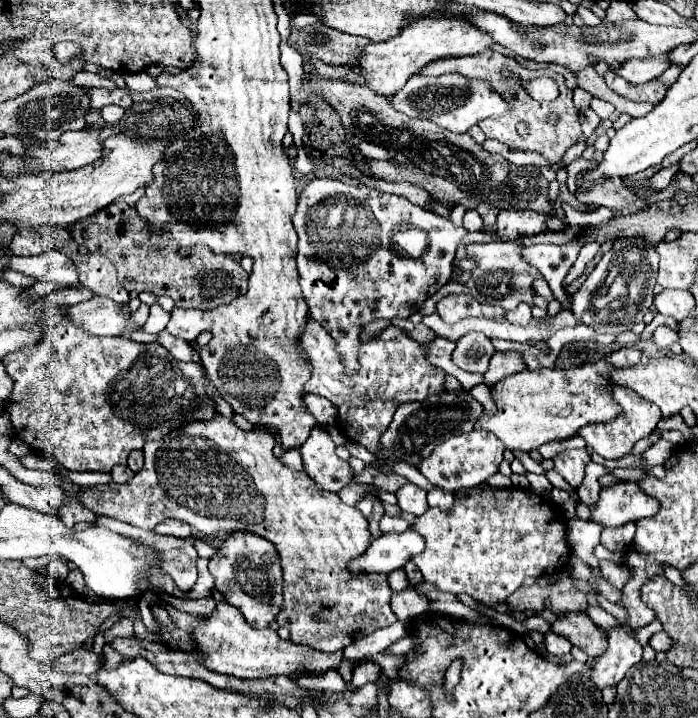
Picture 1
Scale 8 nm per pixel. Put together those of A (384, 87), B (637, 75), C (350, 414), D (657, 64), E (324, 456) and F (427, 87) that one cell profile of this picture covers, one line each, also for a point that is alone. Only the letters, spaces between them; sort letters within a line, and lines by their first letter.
A
B D
C
E
F

